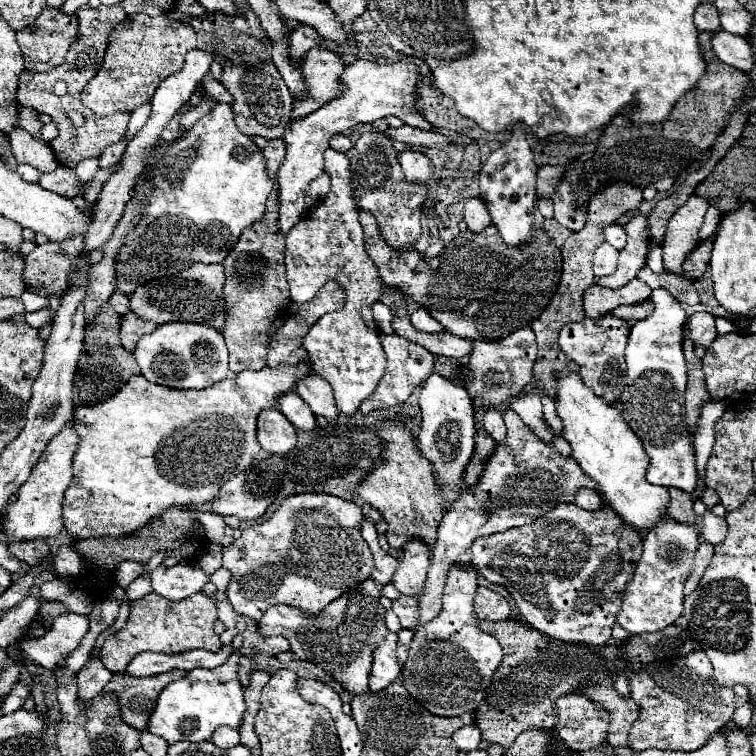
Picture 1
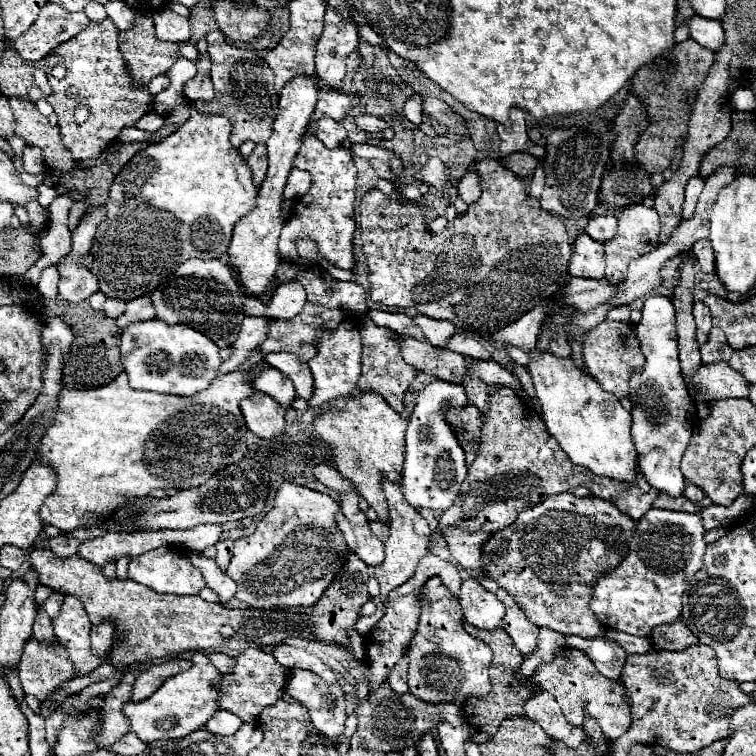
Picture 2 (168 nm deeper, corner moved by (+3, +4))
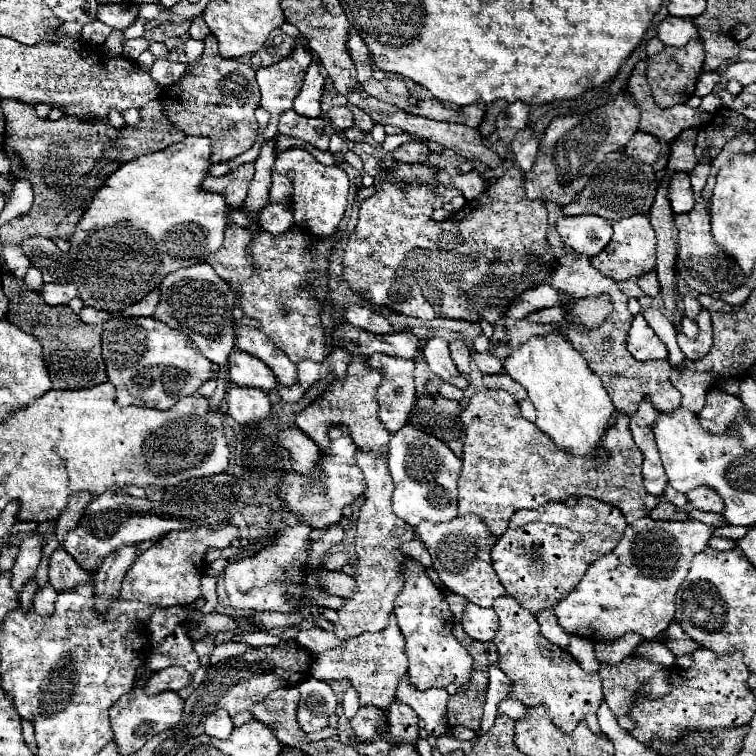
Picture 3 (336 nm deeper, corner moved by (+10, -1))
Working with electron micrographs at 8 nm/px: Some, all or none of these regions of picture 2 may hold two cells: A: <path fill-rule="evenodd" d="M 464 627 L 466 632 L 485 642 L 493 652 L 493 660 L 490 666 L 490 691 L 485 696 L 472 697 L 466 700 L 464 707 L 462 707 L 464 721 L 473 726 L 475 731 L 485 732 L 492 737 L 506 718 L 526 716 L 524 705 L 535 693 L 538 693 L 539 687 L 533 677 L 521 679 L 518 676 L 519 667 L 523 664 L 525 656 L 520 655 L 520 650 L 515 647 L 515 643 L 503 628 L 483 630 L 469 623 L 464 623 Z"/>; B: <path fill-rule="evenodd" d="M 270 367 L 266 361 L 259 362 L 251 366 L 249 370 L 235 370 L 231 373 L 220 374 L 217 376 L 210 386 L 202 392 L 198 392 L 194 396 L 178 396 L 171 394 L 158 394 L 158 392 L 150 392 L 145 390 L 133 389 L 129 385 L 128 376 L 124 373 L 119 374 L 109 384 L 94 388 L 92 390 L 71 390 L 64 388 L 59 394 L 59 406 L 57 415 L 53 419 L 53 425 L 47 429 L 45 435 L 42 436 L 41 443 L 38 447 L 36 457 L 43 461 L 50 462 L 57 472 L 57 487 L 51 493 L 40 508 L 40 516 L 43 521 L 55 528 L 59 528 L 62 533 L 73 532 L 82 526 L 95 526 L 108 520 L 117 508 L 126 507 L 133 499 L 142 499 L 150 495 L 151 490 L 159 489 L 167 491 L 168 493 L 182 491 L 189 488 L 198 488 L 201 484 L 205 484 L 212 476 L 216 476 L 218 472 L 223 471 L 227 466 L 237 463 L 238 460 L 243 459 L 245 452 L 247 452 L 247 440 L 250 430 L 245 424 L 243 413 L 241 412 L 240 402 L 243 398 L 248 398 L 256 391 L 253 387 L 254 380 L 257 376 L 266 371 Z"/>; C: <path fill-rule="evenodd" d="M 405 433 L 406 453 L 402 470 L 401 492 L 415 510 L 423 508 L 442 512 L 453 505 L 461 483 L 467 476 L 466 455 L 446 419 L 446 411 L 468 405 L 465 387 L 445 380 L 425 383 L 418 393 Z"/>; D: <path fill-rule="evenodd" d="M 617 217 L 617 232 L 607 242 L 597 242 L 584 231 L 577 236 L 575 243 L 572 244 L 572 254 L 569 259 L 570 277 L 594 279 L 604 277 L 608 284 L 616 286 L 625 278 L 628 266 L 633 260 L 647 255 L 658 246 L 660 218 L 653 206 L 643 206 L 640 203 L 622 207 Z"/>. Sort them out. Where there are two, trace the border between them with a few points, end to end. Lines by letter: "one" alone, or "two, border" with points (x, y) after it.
A: one
B: one
C: one
D: two, border (604, 243), (605, 260), (605, 276)

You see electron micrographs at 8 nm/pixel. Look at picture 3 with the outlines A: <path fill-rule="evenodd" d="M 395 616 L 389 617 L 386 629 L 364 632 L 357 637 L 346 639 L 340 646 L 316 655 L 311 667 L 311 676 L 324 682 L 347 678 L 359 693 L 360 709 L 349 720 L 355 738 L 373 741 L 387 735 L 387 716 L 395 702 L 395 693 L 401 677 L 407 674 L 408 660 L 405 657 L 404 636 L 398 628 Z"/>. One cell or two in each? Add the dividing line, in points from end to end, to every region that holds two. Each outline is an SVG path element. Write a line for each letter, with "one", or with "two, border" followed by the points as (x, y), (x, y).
A: two, border (361, 706), (372, 705), (376, 707), (380, 712), (380, 722), (385, 725)

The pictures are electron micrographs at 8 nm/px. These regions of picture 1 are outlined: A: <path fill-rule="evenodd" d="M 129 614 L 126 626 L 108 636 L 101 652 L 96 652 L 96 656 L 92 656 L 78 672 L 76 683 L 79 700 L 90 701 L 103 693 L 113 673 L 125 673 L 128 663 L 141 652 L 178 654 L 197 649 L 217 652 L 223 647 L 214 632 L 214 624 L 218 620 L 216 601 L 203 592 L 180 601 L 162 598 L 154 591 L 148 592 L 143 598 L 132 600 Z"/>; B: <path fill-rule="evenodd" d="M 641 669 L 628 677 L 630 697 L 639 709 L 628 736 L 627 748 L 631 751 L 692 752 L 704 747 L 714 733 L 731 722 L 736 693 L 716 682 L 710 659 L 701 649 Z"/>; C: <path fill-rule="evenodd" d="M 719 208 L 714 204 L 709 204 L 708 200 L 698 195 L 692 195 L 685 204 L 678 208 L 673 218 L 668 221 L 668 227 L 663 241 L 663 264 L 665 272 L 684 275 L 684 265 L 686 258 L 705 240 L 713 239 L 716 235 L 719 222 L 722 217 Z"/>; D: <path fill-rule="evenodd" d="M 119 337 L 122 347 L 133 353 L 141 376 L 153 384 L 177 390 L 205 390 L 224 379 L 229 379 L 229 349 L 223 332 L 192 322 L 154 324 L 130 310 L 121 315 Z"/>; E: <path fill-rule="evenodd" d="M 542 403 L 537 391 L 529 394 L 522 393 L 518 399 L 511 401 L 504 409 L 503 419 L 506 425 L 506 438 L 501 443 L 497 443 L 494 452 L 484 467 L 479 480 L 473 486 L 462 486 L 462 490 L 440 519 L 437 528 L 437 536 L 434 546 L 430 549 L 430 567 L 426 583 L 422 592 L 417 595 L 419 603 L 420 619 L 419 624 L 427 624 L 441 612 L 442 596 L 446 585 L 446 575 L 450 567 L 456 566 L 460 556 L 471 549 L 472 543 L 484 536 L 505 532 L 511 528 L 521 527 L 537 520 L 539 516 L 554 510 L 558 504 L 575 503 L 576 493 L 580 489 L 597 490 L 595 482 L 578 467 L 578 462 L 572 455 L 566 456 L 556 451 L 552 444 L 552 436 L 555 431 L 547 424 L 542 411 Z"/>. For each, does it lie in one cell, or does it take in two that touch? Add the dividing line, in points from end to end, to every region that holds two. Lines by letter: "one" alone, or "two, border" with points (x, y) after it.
A: two, border (101, 652), (99, 655), (100, 661), (113, 672)
B: one
C: two, border (709, 204), (697, 232), (697, 244)
D: two, border (157, 325), (150, 333), (145, 333), (135, 343), (133, 353)
E: two, border (507, 406), (535, 435), (538, 435), (547, 443), (551, 443)

